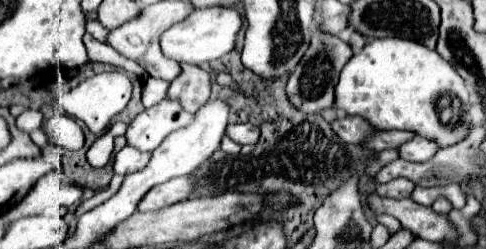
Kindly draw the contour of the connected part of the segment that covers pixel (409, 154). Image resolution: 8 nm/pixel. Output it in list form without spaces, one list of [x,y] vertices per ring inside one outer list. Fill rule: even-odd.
[[[415,136],[411,142],[405,142],[399,148],[399,154],[403,160],[409,160],[409,162],[427,162],[435,156],[437,150],[439,150],[439,144],[435,144],[433,140]]]

